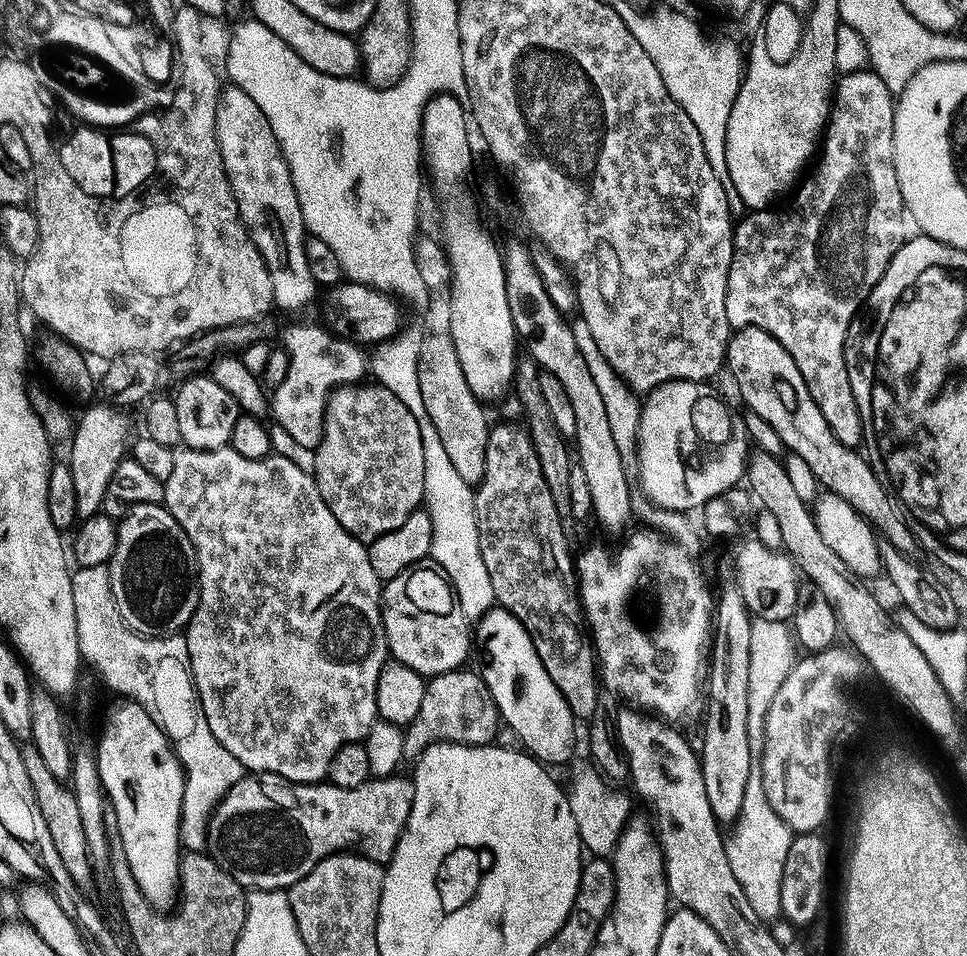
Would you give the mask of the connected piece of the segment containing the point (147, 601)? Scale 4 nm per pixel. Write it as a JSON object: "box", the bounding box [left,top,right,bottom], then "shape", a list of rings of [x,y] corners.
{"box":[110,504,200,638],"shape":[[[139,504],[134,506],[131,512],[123,520],[119,521],[118,527],[120,529],[118,546],[114,550],[114,558],[110,565],[110,571],[112,574],[112,589],[116,599],[116,609],[120,617],[123,618],[124,625],[131,632],[136,632],[140,636],[149,638],[163,638],[183,633],[187,629],[188,623],[194,618],[194,614],[198,610],[198,602],[200,601],[200,586],[198,583],[200,578],[200,563],[196,561],[196,548],[190,542],[186,530],[182,530],[182,526],[168,513],[167,507],[164,504]]]}

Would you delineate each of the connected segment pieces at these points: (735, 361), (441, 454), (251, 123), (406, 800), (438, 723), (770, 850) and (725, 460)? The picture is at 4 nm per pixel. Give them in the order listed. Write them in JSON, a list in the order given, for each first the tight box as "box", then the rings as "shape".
[{"box":[726,328,918,554],"shape":[[[757,328],[739,329],[728,341],[726,368],[729,373],[732,371],[732,376],[736,379],[736,388],[744,399],[745,409],[770,424],[784,443],[785,449],[810,466],[819,487],[825,493],[845,500],[898,551],[905,554],[917,551],[918,545],[909,521],[903,520],[896,513],[897,505],[893,497],[884,489],[884,484],[874,474],[871,464],[859,451],[837,442],[826,418],[822,418],[818,402],[814,402],[794,358],[790,358],[788,351],[769,332]]]},{"box":[370,330,467,488],"shape":[[[408,330],[401,331],[399,336],[387,340],[371,353],[370,370],[383,387],[390,389],[398,398],[402,398],[406,410],[410,410],[410,414],[414,414],[414,419],[418,421],[418,430],[422,430],[422,446],[426,446],[426,484],[434,484],[442,488],[448,484],[467,484],[458,475],[457,468],[450,463],[446,449],[442,447],[442,438],[438,438],[438,430],[434,430],[434,422],[430,422],[430,414],[426,414],[426,404],[422,402],[422,390],[418,382],[418,362],[420,347],[423,344],[423,335],[415,336]]]},{"box":[216,86,318,312],"shape":[[[228,86],[220,93],[216,144],[238,202],[240,221],[270,270],[275,307],[284,312],[306,311],[316,300],[318,285],[314,274],[310,274],[310,262],[306,262],[308,240],[298,190],[266,114],[258,110],[258,102],[241,88]]]},{"box":[207,772,416,892],"shape":[[[265,772],[245,775],[244,779],[238,782],[238,786],[234,786],[227,792],[224,799],[217,804],[215,812],[212,813],[212,818],[208,821],[207,851],[215,864],[230,874],[230,878],[234,878],[245,890],[253,892],[290,890],[298,882],[302,882],[302,878],[309,876],[326,858],[351,852],[366,856],[375,864],[387,866],[391,864],[394,854],[398,850],[398,842],[410,822],[410,810],[414,810],[416,785],[411,779],[403,780],[402,777],[403,775],[397,774],[391,778],[373,778],[367,784],[358,786],[358,790],[342,790],[338,786],[327,782],[322,784],[295,784],[286,778],[278,778],[274,774],[266,774]]]},{"box":[404,670,502,762],"shape":[[[459,670],[427,681],[425,697],[418,716],[404,733],[404,759],[415,762],[431,744],[468,744],[472,748],[493,743],[496,731],[502,728],[500,712],[490,690],[475,671]]]},{"box":[727,783,794,922],"shape":[[[759,783],[748,785],[742,814],[727,837],[730,866],[734,866],[734,878],[742,882],[746,890],[746,899],[754,914],[766,922],[779,921],[782,916],[782,874],[786,871],[786,858],[790,855],[790,846],[794,833],[784,819],[770,806],[767,794]]]},{"box":[638,380,750,514],"shape":[[[679,380],[655,388],[643,401],[638,451],[640,484],[644,487],[643,495],[665,512],[692,514],[695,508],[703,510],[714,498],[726,494],[745,479],[750,457],[747,426],[712,387],[708,382]]]}]

